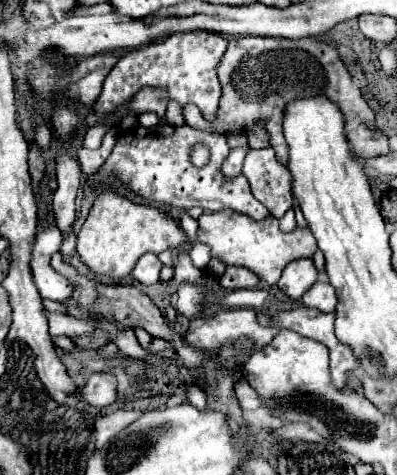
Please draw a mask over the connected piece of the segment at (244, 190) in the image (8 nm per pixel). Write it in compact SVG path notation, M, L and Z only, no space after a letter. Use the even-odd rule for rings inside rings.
M188 124L184 126L134 126L130 130L124 130L118 134L116 144L108 160L100 166L96 174L92 174L88 180L102 180L102 178L118 178L126 188L130 188L134 194L142 196L144 200L152 200L158 204L176 206L182 210L190 210L194 206L200 206L204 210L216 212L216 210L236 210L242 214L248 214L250 218L264 220L268 216L268 210L262 202L258 202L248 186L248 180L244 176L224 180L220 166L230 154L230 148L226 144L224 134L210 134L202 130L194 130ZM196 142L206 142L212 156L210 164L204 168L196 168L190 162L190 150ZM210 198L222 198L222 202L204 202Z

